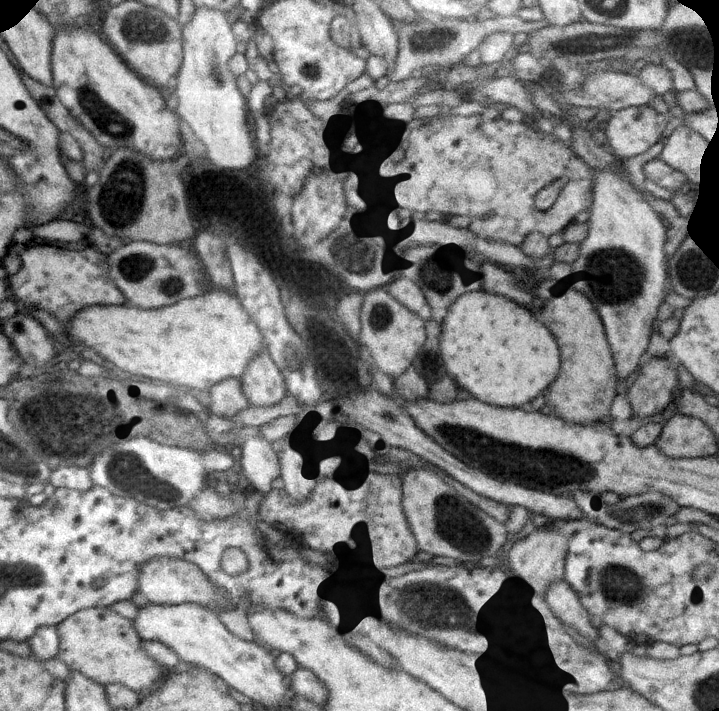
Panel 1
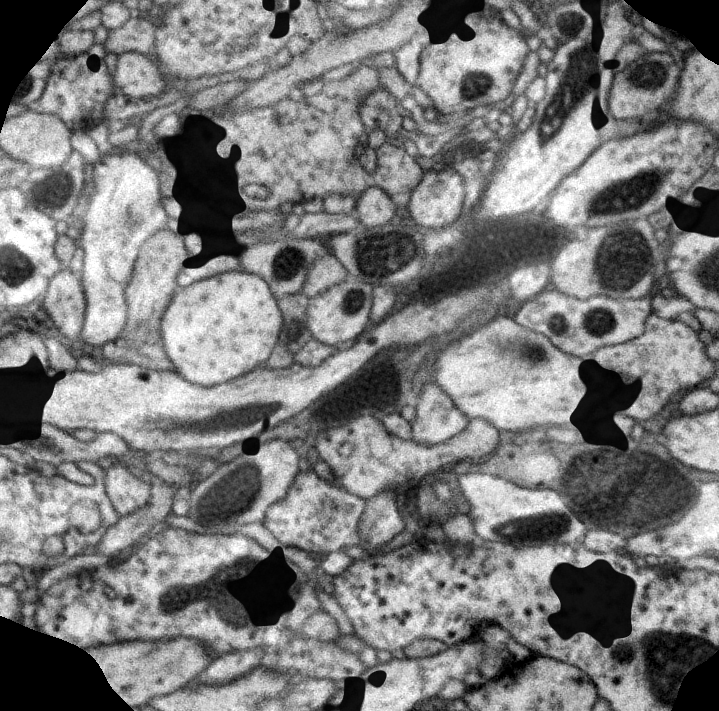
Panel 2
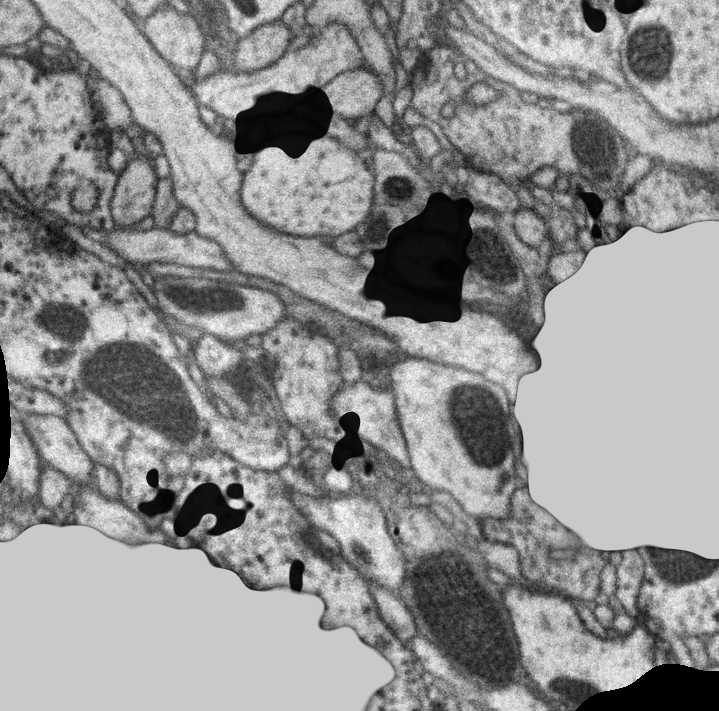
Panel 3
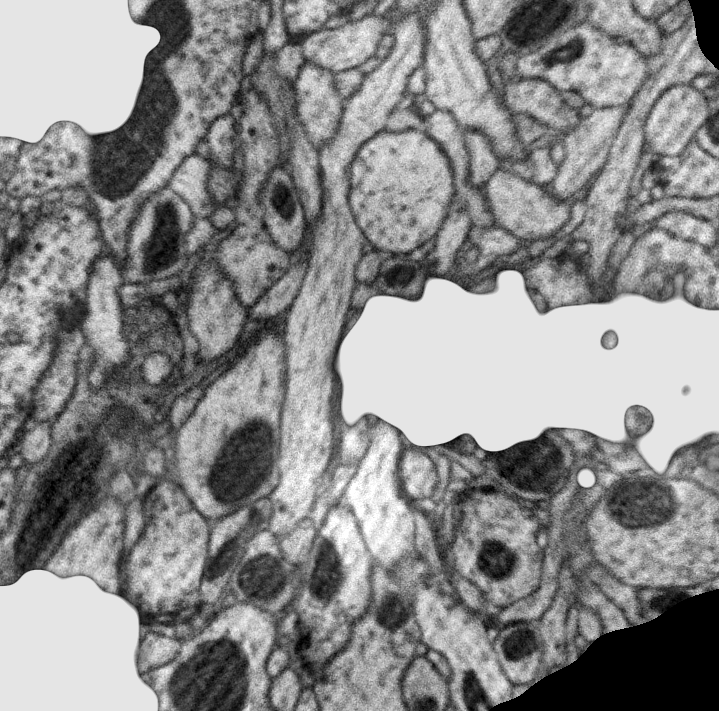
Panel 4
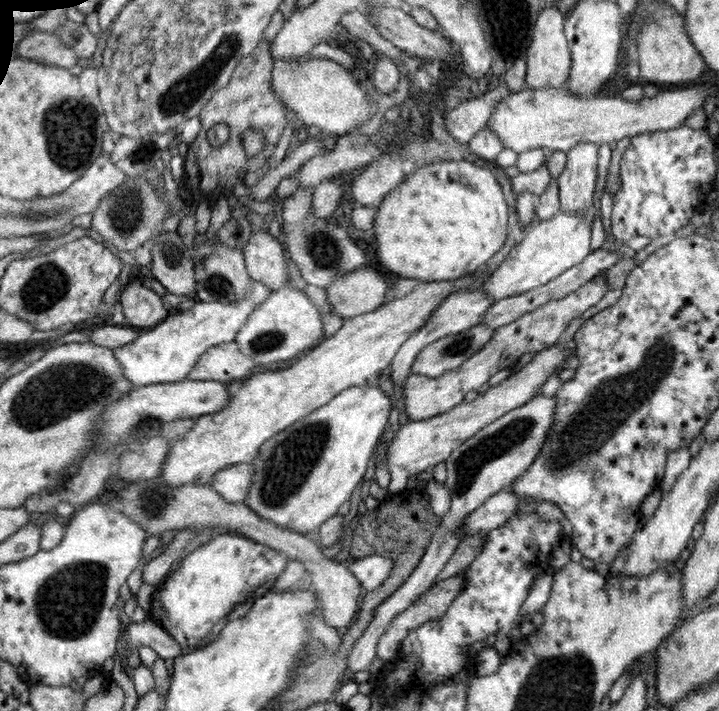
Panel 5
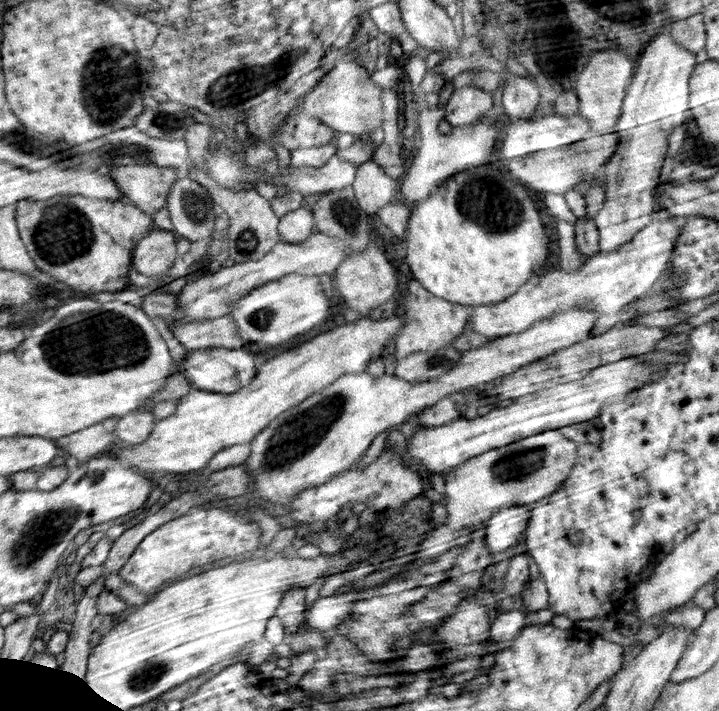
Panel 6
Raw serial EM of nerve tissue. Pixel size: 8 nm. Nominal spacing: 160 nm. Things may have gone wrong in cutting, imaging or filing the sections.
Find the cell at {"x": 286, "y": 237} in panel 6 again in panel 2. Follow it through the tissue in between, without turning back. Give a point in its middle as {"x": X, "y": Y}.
{"x": 325, "y": 273}

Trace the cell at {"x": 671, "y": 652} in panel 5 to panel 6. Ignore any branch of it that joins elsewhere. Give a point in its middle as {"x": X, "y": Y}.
{"x": 683, "y": 705}

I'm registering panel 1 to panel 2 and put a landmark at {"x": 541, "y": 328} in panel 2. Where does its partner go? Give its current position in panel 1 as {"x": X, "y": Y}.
{"x": 188, "y": 289}

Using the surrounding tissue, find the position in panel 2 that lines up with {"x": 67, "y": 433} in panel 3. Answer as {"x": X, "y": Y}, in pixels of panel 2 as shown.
{"x": 252, "y": 687}

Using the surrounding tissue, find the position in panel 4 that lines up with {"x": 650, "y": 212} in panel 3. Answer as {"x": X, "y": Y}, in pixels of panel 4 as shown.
{"x": 500, "y": 514}

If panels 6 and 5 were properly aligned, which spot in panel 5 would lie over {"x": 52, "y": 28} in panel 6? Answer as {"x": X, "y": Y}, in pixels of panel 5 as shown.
{"x": 3, "y": 98}

